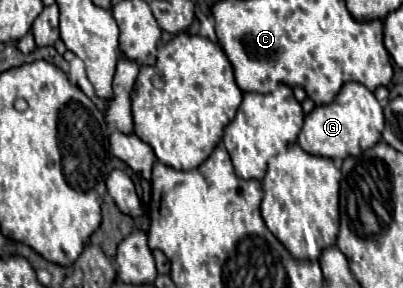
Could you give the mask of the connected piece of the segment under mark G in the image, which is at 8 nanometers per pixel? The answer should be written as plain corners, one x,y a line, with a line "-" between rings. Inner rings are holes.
346,82
332,104
316,106
306,116
302,132
298,136
298,146
312,156
324,156
340,162
346,156
358,156
358,152
372,148
382,138
382,128
384,114
374,94
358,82

